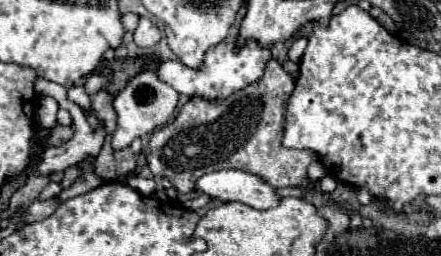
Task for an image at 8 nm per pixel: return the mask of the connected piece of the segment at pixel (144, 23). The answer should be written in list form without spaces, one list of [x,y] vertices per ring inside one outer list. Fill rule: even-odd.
[[[140,18],[136,30],[134,30],[134,44],[140,46],[140,48],[148,48],[148,46],[154,46],[158,40],[160,40],[160,30],[158,26],[150,20],[150,18]]]

